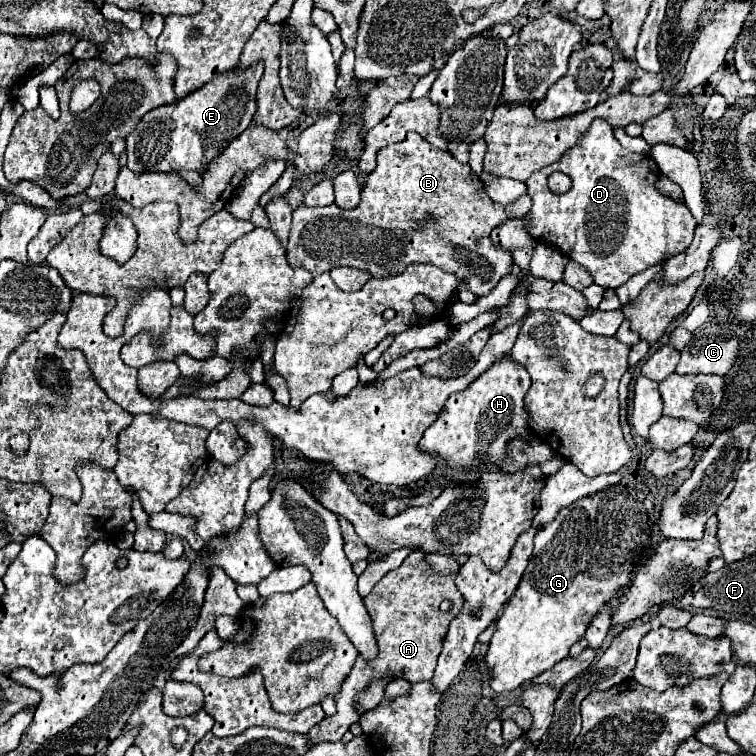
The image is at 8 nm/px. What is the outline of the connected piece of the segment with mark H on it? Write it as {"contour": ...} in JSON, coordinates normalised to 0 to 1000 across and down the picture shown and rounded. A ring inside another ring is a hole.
{"contour":[[[675,471],[656,476],[643,492],[638,492],[616,516],[601,519],[590,534],[590,548],[579,548],[579,556],[566,563],[556,582],[556,593],[577,598],[585,608],[603,619],[630,619],[643,606],[648,614],[661,611],[669,603],[669,590],[677,579],[701,579],[698,548],[693,545],[693,524],[701,513],[701,497],[696,487],[680,479]]]}

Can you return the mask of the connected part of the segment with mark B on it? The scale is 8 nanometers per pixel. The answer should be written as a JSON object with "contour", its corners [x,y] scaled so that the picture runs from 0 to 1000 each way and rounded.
{"contour":[[[545,175],[537,185],[516,190],[500,201],[500,220],[484,233],[484,249],[479,251],[479,267],[474,275],[450,278],[437,270],[429,275],[397,272],[389,278],[378,339],[386,354],[402,354],[413,365],[437,360],[447,352],[484,357],[495,368],[524,365],[548,347],[569,347],[603,362],[606,373],[616,368],[630,392],[646,392],[659,370],[677,354],[677,336],[648,317],[648,307],[667,296],[667,288],[667,272],[646,265],[646,257],[619,217],[603,214],[598,204],[579,198]]]}

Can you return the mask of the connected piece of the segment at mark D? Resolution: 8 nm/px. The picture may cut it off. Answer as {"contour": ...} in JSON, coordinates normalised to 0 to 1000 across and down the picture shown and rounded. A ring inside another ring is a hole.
{"contour":[[[788,156],[738,214],[696,238],[698,259],[704,262],[696,304],[706,317],[733,323],[754,344],[778,354],[791,378],[817,381],[833,365],[860,349],[878,347],[915,320],[921,291],[905,267],[881,265],[868,254],[870,230],[870,220],[860,206],[823,196],[810,177],[810,167]],[[730,228],[754,233],[757,249],[749,257],[728,254],[725,233]]]}

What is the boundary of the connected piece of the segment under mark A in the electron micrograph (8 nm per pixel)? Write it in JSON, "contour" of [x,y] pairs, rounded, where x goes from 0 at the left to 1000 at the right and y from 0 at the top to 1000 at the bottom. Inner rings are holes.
{"contour":[[[545,730],[524,754],[516,754],[492,778],[492,783],[481,791],[481,802],[492,817],[500,868],[495,873],[479,873],[479,868],[471,870],[466,889],[458,894],[444,921],[447,942],[407,966],[407,979],[413,987],[426,981],[447,981],[455,968],[468,955],[474,955],[474,944],[468,942],[468,926],[471,918],[487,907],[487,902],[503,899],[503,894],[508,894],[511,889],[519,889],[524,897],[534,897],[540,902],[569,899],[574,894],[577,873],[582,868],[593,825],[601,820],[601,812],[608,810],[608,799],[614,799],[601,772],[606,754],[608,746],[595,735]],[[585,794],[595,794],[601,799],[598,810],[582,810],[579,802]]]}

